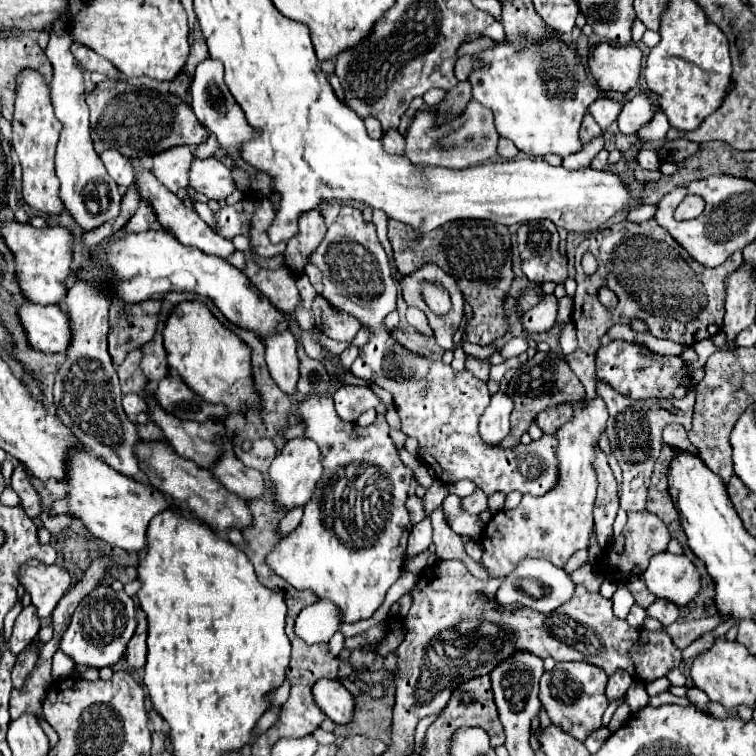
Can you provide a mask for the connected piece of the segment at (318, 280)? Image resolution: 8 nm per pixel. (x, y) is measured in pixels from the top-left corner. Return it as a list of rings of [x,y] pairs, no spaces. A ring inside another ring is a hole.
[[[310,263],[310,265],[306,265],[306,275],[308,275],[310,283],[314,285],[314,289],[320,293],[320,289],[322,289],[322,273],[320,273],[320,269]]]

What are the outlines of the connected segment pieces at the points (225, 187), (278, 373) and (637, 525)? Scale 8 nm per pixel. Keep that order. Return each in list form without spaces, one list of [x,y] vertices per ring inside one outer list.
[[[216,157],[208,159],[194,159],[188,171],[188,185],[196,191],[206,195],[208,199],[222,201],[226,199],[236,187],[232,181],[230,169]]]
[[[278,331],[262,337],[262,343],[266,349],[266,365],[276,385],[288,395],[296,393],[300,361],[296,357],[294,335],[290,331]]]
[[[628,511],[628,521],[626,521],[622,533],[616,535],[608,543],[608,547],[602,553],[602,557],[598,557],[596,567],[598,567],[600,573],[604,573],[606,579],[618,581],[616,573],[620,573],[620,575],[624,575],[624,581],[630,581],[632,577],[638,577],[638,575],[644,573],[644,569],[648,567],[648,559],[652,555],[666,551],[670,539],[672,537],[668,533],[668,527],[664,525],[664,521],[660,517],[656,517],[656,515],[648,513],[648,511],[638,511],[638,513],[636,511]]]

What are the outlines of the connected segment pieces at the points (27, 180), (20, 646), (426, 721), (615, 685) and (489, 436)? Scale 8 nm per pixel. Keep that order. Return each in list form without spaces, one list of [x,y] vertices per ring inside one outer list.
[[[24,71],[18,81],[18,93],[16,93],[16,111],[12,121],[12,139],[14,149],[18,153],[18,159],[22,163],[22,199],[46,213],[46,215],[60,215],[64,211],[64,205],[58,195],[58,181],[54,173],[54,149],[60,135],[60,123],[54,117],[54,109],[50,103],[50,89],[40,77],[40,73]]]
[[[28,605],[22,609],[22,613],[18,615],[18,619],[14,623],[14,631],[8,641],[10,651],[14,655],[20,655],[24,651],[24,647],[36,639],[38,631],[40,631],[40,619],[36,617],[36,609],[32,609],[32,605]]]
[[[430,715],[423,718],[417,725],[414,736],[414,749],[413,752],[421,755],[425,750],[424,737],[428,726],[437,718],[437,715]]]
[[[620,671],[620,673],[614,673],[610,679],[608,679],[608,687],[606,687],[606,697],[608,701],[616,701],[620,697],[624,697],[624,693],[628,691],[632,683],[632,677],[628,677],[628,673]]]
[[[498,391],[492,395],[490,405],[480,417],[480,435],[484,437],[484,441],[498,445],[508,435],[512,409],[514,409],[514,403],[506,393]]]

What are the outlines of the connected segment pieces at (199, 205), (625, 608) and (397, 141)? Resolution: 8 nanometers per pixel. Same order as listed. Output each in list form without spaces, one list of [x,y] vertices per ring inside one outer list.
[[[194,201],[194,207],[196,207],[196,211],[200,213],[200,217],[202,217],[212,229],[216,229],[216,213],[214,213],[206,203],[202,203],[202,201]]]
[[[620,587],[620,589],[616,589],[616,593],[612,597],[612,605],[614,605],[614,613],[620,619],[626,619],[630,607],[634,605],[634,597],[632,597],[632,593],[626,587]]]
[[[388,129],[388,131],[382,135],[382,143],[384,143],[384,149],[386,149],[388,153],[404,155],[404,137],[402,137],[396,129]]]

